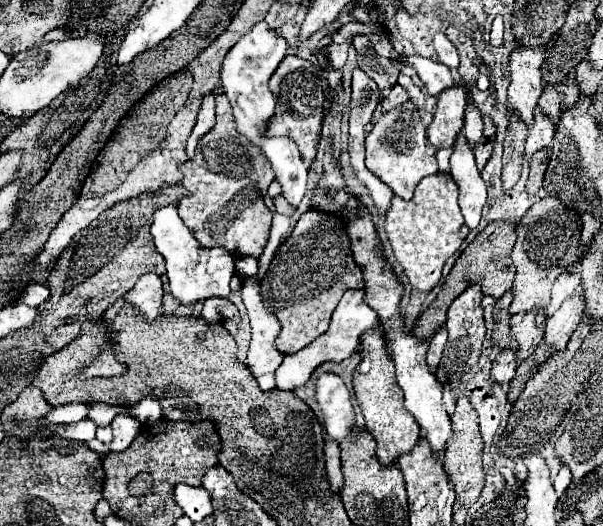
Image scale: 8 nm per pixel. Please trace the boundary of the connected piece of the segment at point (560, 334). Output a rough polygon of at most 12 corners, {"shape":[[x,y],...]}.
{"shape":[[583,295],[567,297],[545,327],[553,353],[583,319]]}

